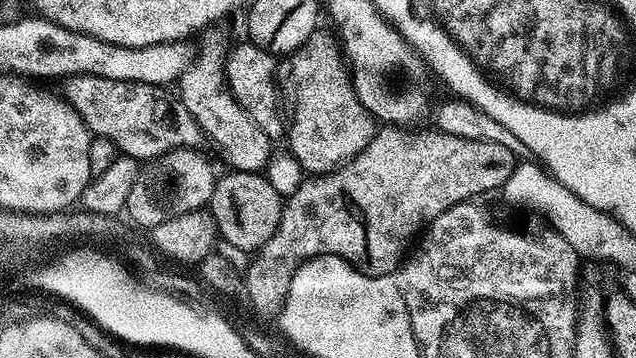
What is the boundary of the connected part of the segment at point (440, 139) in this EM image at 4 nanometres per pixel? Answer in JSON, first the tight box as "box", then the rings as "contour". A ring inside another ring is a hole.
{"box":[281,127,519,277],"contour":[[[378,127],[369,145],[355,154],[355,158],[332,172],[305,178],[298,189],[284,201],[281,210],[283,228],[291,230],[297,228],[293,224],[301,224],[301,241],[303,244],[311,244],[311,258],[322,254],[342,256],[365,276],[392,277],[400,269],[411,245],[429,221],[439,218],[439,214],[451,206],[477,198],[473,196],[493,192],[496,188],[497,191],[504,189],[507,178],[511,178],[519,162],[515,153],[507,150],[507,146],[499,146],[499,142],[455,138],[455,134],[440,130],[416,132],[409,127]]]}

